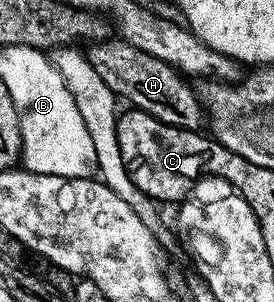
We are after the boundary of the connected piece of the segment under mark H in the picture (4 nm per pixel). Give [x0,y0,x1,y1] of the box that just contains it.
[85,39,205,131]

